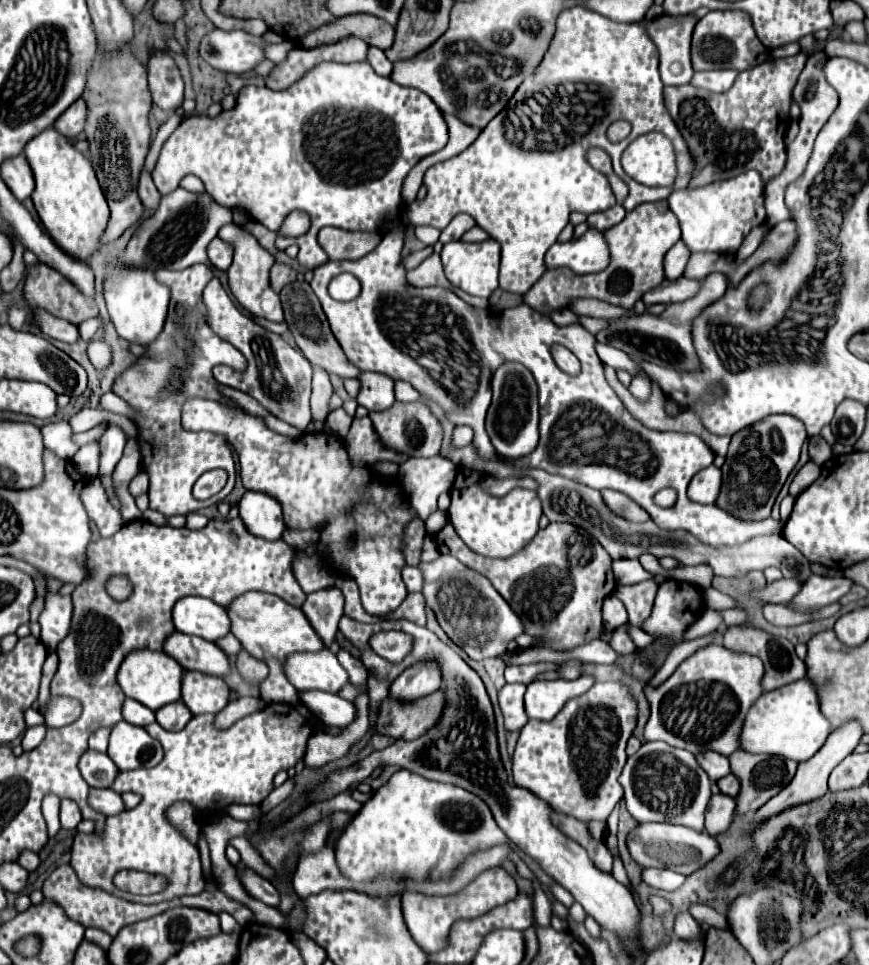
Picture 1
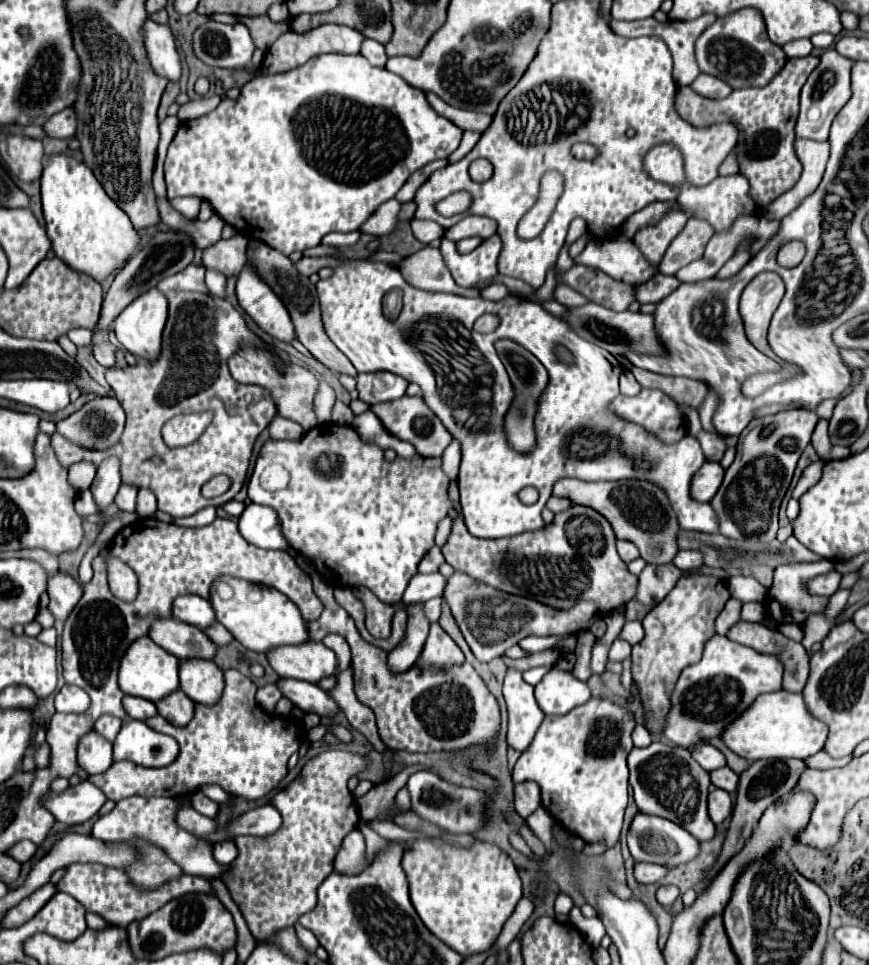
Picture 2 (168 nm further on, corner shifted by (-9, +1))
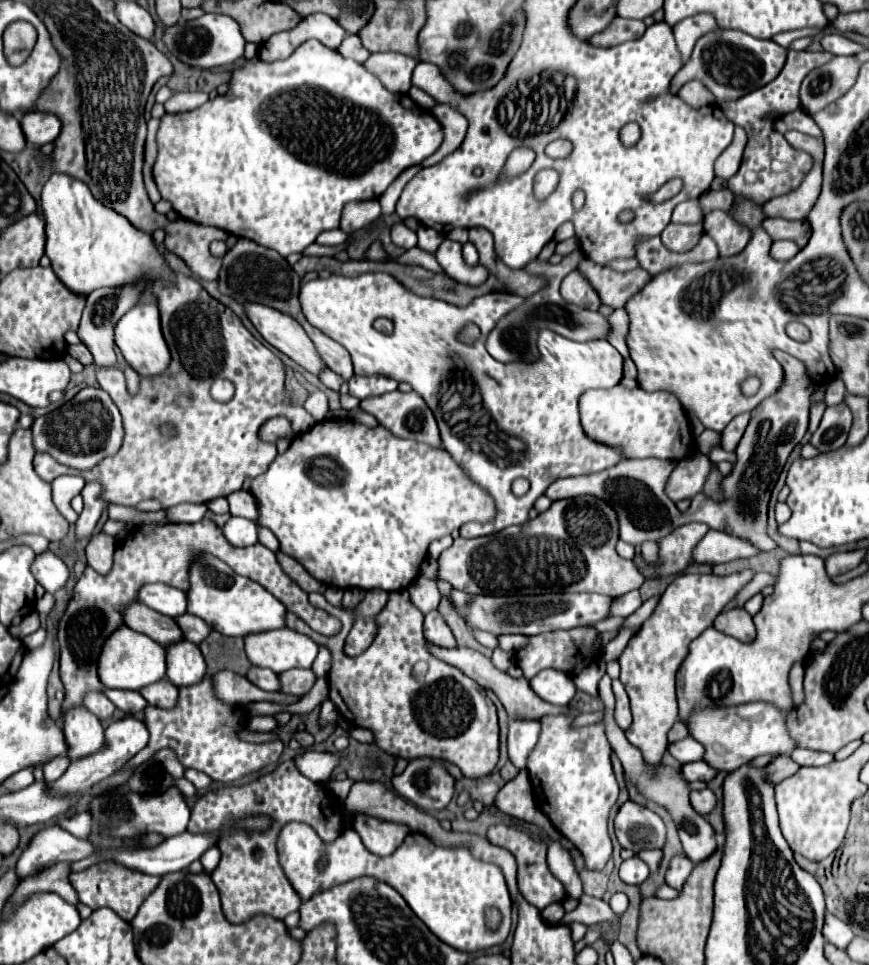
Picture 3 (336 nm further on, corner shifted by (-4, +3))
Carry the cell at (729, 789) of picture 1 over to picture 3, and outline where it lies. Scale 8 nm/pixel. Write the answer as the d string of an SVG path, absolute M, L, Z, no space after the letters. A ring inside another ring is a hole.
M702 760L700 762L692 762L692 764L682 764L682 772L684 772L684 778L688 782L692 782L692 780L704 780L704 782L708 782L710 778L716 776L716 770L710 768Z

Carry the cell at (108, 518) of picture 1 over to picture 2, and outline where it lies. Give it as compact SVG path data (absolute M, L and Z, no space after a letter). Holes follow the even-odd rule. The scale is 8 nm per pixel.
M85 490L77 496L77 502L75 502L75 510L79 512L79 516L91 516L91 514L99 514L97 512L97 504L93 502L93 496L91 496L91 490Z

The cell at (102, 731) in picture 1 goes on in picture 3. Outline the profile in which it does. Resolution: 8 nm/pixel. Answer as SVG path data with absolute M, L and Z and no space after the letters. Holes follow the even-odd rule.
M88 692L88 696L84 696L84 706L96 714L100 720L106 720L112 716L114 712L114 704L102 694L102 692Z

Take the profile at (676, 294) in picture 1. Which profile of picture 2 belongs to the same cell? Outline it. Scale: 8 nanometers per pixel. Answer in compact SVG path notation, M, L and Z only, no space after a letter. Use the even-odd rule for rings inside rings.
M655 274L649 282L641 284L637 288L637 302L647 304L647 302L661 302L665 296L675 292L681 286L681 282L675 276L665 276L665 274Z

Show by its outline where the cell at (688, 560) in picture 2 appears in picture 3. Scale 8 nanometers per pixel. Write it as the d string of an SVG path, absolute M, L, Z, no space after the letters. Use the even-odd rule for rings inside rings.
M710 530L696 546L694 560L698 564L720 564L736 558L752 558L756 554L760 554L760 550L754 548L752 544L736 536L728 536L726 532Z

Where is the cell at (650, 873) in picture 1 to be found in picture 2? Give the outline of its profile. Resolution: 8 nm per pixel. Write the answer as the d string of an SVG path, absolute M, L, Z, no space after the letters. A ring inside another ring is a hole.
M645 862L635 864L635 878L641 884L659 884L667 874L669 874L669 868L665 868L665 866L645 864Z

